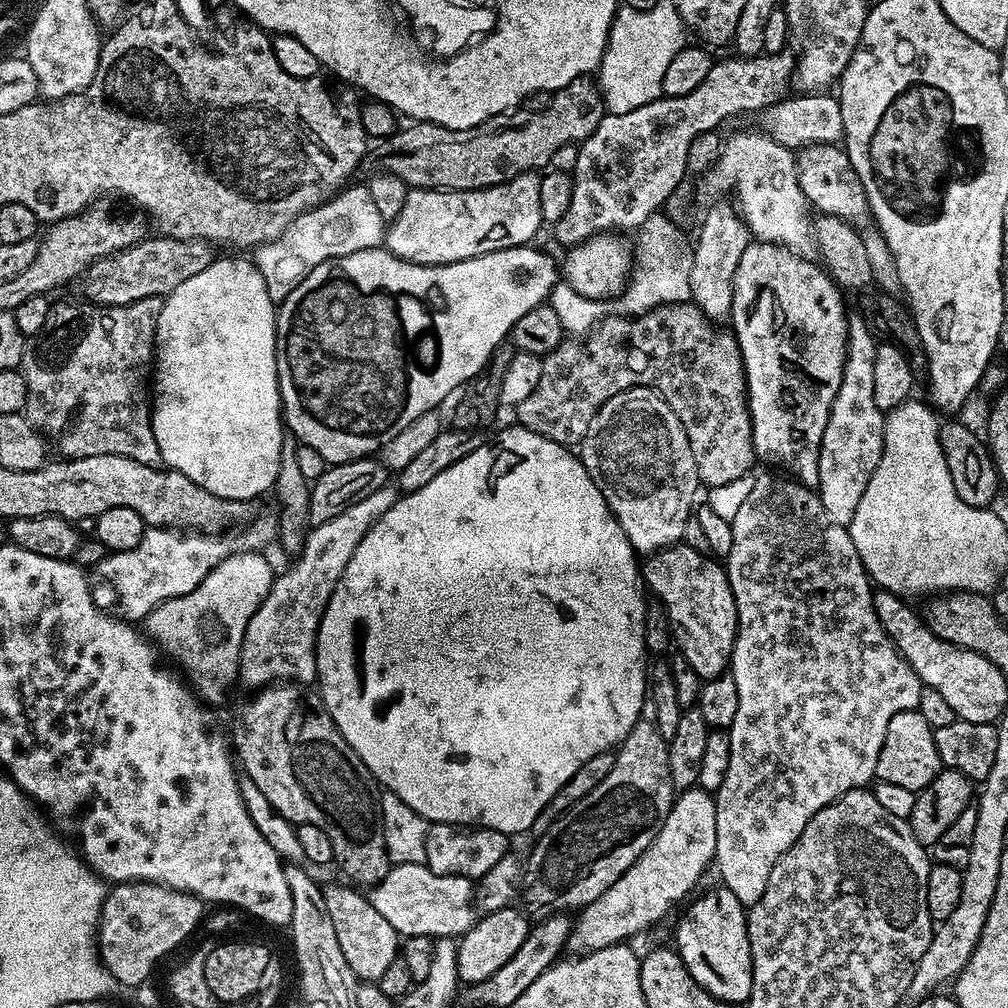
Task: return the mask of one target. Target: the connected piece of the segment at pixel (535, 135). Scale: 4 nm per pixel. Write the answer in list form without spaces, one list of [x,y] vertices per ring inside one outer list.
[[[581,78],[555,93],[550,108],[540,113],[509,110],[478,126],[470,126],[470,130],[409,123],[409,128],[401,127],[375,145],[375,167],[402,178],[409,189],[439,188],[441,192],[461,192],[498,186],[520,172],[547,169],[558,149],[567,144],[579,145],[590,138],[605,115],[604,97],[599,87],[591,79]]]

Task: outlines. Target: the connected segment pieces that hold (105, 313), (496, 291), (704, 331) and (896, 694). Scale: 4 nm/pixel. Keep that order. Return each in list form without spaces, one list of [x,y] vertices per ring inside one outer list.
[[[161,297],[142,298],[130,305],[52,304],[46,326],[27,337],[20,368],[26,378],[26,406],[22,415],[45,441],[60,447],[59,455],[77,460],[94,454],[118,454],[151,468],[161,467],[158,442],[152,429],[150,373],[154,368],[156,323],[164,305]]]
[[[381,246],[351,252],[338,258],[330,258],[322,262],[322,266],[314,266],[294,290],[282,301],[279,301],[276,313],[276,366],[275,379],[280,389],[282,415],[287,428],[300,444],[314,446],[318,454],[330,466],[345,464],[351,460],[362,460],[379,453],[380,448],[394,434],[398,434],[404,427],[410,426],[414,418],[422,414],[439,409],[440,403],[452,391],[463,389],[464,385],[479,376],[488,366],[494,350],[503,340],[509,339],[514,322],[526,314],[526,310],[534,310],[534,306],[545,303],[552,287],[558,282],[558,264],[551,260],[544,252],[539,252],[536,246],[521,246],[494,250],[490,254],[475,256],[462,262],[449,264],[415,264],[409,260],[398,258],[393,252]]]
[[[691,302],[663,304],[660,308],[651,308],[649,312],[644,312],[640,316],[618,316],[615,314],[605,316],[587,336],[583,338],[566,338],[557,348],[543,357],[542,378],[538,378],[538,386],[534,390],[534,394],[530,394],[530,398],[525,398],[521,404],[515,405],[514,412],[516,412],[517,418],[520,419],[517,420],[519,427],[534,430],[559,444],[576,446],[584,439],[586,430],[590,430],[590,422],[594,422],[598,410],[610,398],[614,398],[614,394],[622,394],[622,390],[630,390],[631,388],[651,388],[653,392],[659,392],[660,397],[670,406],[670,410],[674,410],[674,414],[678,414],[678,418],[686,430],[686,438],[690,438],[690,450],[694,450],[694,466],[698,466],[698,478],[701,485],[708,488],[723,486],[726,482],[734,482],[734,478],[749,475],[753,471],[752,464],[757,463],[757,458],[754,442],[752,441],[752,419],[748,409],[748,387],[744,377],[742,350],[731,331],[719,332],[716,328],[719,327],[709,320],[706,314],[702,314],[702,310],[698,305]]]
[[[762,474],[756,476],[754,490],[750,490],[749,496],[746,497],[746,502],[742,502],[742,507],[738,509],[738,514],[734,514],[734,518],[731,520],[734,546],[730,546],[730,554],[726,557],[728,581],[730,582],[730,590],[734,594],[734,602],[736,603],[736,641],[732,651],[730,675],[734,678],[734,686],[738,686],[738,714],[734,714],[732,727],[727,729],[727,734],[730,738],[730,766],[726,770],[726,779],[724,779],[722,786],[714,794],[716,802],[716,859],[714,861],[714,868],[715,871],[720,871],[719,883],[723,887],[728,888],[730,894],[735,894],[738,897],[738,902],[742,902],[745,906],[750,906],[754,902],[758,902],[758,898],[762,898],[762,890],[766,890],[766,882],[770,878],[770,870],[774,870],[778,858],[782,858],[782,854],[786,854],[786,850],[790,850],[790,846],[794,846],[794,842],[798,842],[798,834],[802,834],[802,830],[806,830],[806,822],[810,822],[810,818],[814,818],[814,814],[818,814],[818,810],[830,806],[835,800],[842,798],[842,794],[846,794],[850,790],[868,788],[873,783],[876,767],[878,766],[878,754],[882,754],[882,742],[886,739],[886,726],[890,726],[890,718],[894,718],[894,714],[915,710],[918,706],[918,698],[920,697],[922,687],[918,674],[914,674],[914,670],[904,661],[900,652],[896,651],[896,647],[886,634],[882,622],[878,622],[878,614],[874,610],[874,598],[872,597],[874,585],[868,578],[868,571],[862,566],[862,558],[858,558],[858,550],[854,550],[854,542],[850,538],[848,529],[838,526],[838,522],[834,522],[827,516],[826,510],[822,507],[822,502],[820,501],[819,491],[806,487],[799,480],[785,478],[780,474],[772,475],[776,476],[762,476]]]

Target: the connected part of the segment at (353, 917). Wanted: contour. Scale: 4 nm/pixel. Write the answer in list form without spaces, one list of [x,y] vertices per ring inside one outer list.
[[[329,883],[324,888],[324,897],[326,911],[334,921],[334,934],[338,938],[338,946],[342,946],[342,955],[346,958],[346,966],[350,966],[357,981],[378,982],[383,972],[389,968],[390,962],[398,959],[398,953],[402,948],[401,937],[394,930],[394,926],[390,926],[390,922],[386,922],[386,918],[382,918],[382,914],[374,910],[363,891],[347,883],[336,883]]]

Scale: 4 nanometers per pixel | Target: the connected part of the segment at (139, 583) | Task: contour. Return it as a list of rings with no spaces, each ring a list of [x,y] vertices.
[[[268,512],[259,516],[260,513],[243,526],[236,526],[219,534],[193,531],[185,534],[175,528],[148,526],[145,527],[138,546],[121,552],[109,552],[108,557],[98,566],[98,572],[100,572],[102,579],[109,580],[112,583],[112,588],[116,591],[117,598],[120,599],[119,615],[129,622],[143,621],[162,602],[166,602],[170,598],[178,598],[182,594],[190,594],[190,590],[194,590],[198,586],[198,582],[202,582],[202,578],[206,578],[206,574],[210,574],[210,570],[214,570],[214,566],[218,566],[218,562],[230,558],[234,554],[242,554],[243,552],[263,553],[268,550],[264,548],[277,543],[278,520],[275,515],[271,516]]]

